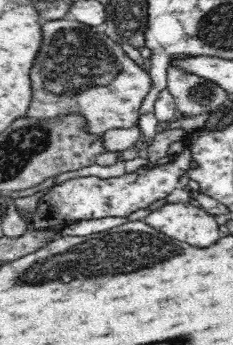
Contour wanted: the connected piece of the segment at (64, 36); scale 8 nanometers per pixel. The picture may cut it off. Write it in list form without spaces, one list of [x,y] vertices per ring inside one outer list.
[[[70,17],[41,24],[41,50],[31,66],[29,80],[33,94],[25,111],[25,118],[43,122],[78,114],[84,118],[84,132],[101,137],[107,130],[133,128],[137,125],[142,102],[152,87],[148,71],[137,67],[127,57],[121,45],[113,42],[104,32],[99,31],[98,27],[87,26]]]

